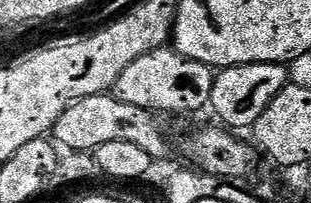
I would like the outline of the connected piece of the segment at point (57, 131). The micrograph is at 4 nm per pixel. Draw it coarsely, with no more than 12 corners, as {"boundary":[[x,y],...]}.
{"boundary":[[113,93],[76,101],[52,135],[67,152],[108,141],[170,151],[159,116]]}

